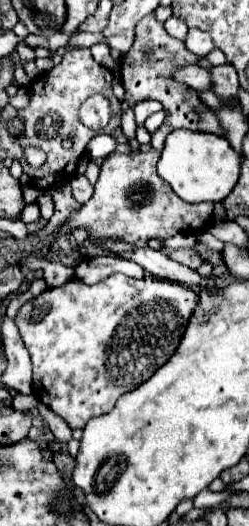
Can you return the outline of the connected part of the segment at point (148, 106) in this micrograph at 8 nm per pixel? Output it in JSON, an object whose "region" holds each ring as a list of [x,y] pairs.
{"region":[[[141,101],[141,103],[137,103],[137,105],[135,105],[137,125],[141,127],[149,115],[153,115],[153,113],[157,113],[157,111],[161,111],[161,109],[163,109],[163,107],[161,107],[161,103],[157,103],[157,101]]]}

